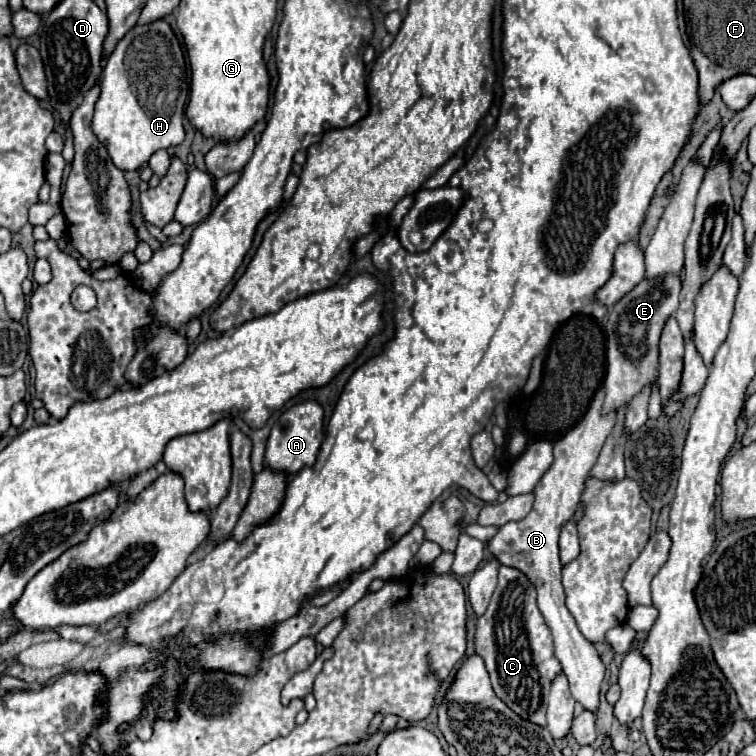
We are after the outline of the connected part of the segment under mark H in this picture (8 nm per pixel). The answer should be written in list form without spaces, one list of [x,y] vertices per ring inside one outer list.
[[[166,20],[136,24],[114,48],[102,72],[102,94],[96,102],[92,130],[120,170],[138,170],[158,148],[184,140],[184,106],[188,100],[186,60]]]

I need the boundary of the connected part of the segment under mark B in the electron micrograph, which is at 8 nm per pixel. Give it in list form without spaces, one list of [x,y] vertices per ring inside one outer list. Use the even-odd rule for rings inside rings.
[[[604,386],[598,388],[594,394],[594,400],[590,402],[590,408],[586,410],[586,416],[570,430],[566,436],[562,436],[554,444],[554,462],[548,468],[548,472],[542,476],[538,486],[534,488],[534,506],[530,514],[520,522],[508,522],[500,526],[498,534],[488,542],[490,552],[498,558],[500,564],[510,566],[526,574],[526,578],[536,586],[538,592],[538,608],[546,620],[546,626],[552,632],[556,658],[562,664],[564,674],[570,682],[570,692],[576,702],[584,706],[584,710],[596,714],[600,706],[600,686],[604,680],[604,664],[594,648],[592,642],[588,642],[578,626],[574,616],[570,616],[566,602],[564,602],[564,590],[562,590],[562,564],[558,558],[558,534],[564,522],[568,522],[574,512],[576,504],[580,500],[580,494],[584,490],[584,482],[590,476],[592,466],[598,460],[598,454],[602,450],[602,444],[606,442],[608,434],[612,432],[616,424],[616,412],[602,414],[602,402],[604,402]]]

